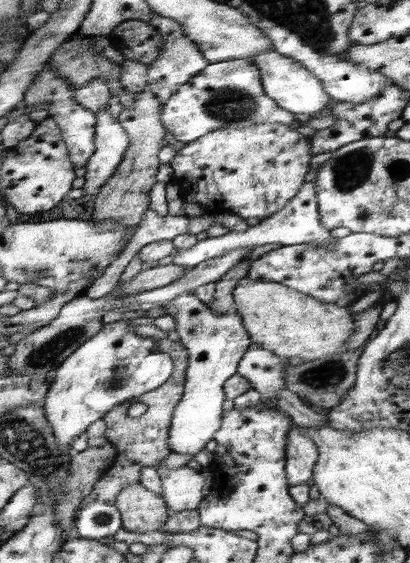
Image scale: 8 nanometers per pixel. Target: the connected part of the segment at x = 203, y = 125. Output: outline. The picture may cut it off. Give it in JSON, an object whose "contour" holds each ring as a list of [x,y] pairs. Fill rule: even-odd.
{"contour":[[[249,59],[208,63],[199,75],[192,77],[163,104],[162,119],[175,140],[194,143],[219,128],[246,128],[253,124],[274,122],[300,125],[293,112],[288,112],[268,96],[263,88],[261,70]]]}

